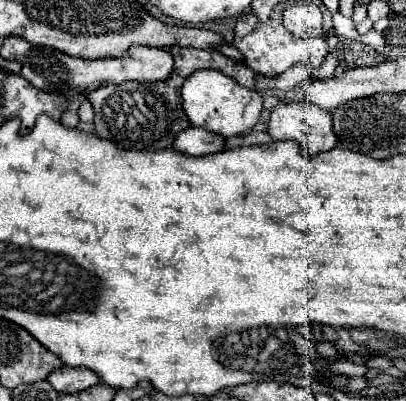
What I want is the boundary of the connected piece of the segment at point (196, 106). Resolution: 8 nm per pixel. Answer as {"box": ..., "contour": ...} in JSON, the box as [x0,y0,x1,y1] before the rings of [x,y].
{"box":[181,70,263,138],"contour":[[[217,70],[193,72],[185,80],[185,84],[181,88],[181,96],[183,96],[183,108],[193,126],[207,128],[225,138],[249,132],[259,122],[259,114],[263,108],[263,98],[259,96],[257,90],[243,88],[237,84],[237,80],[231,80],[229,76],[225,76],[223,72],[217,72]]]}

